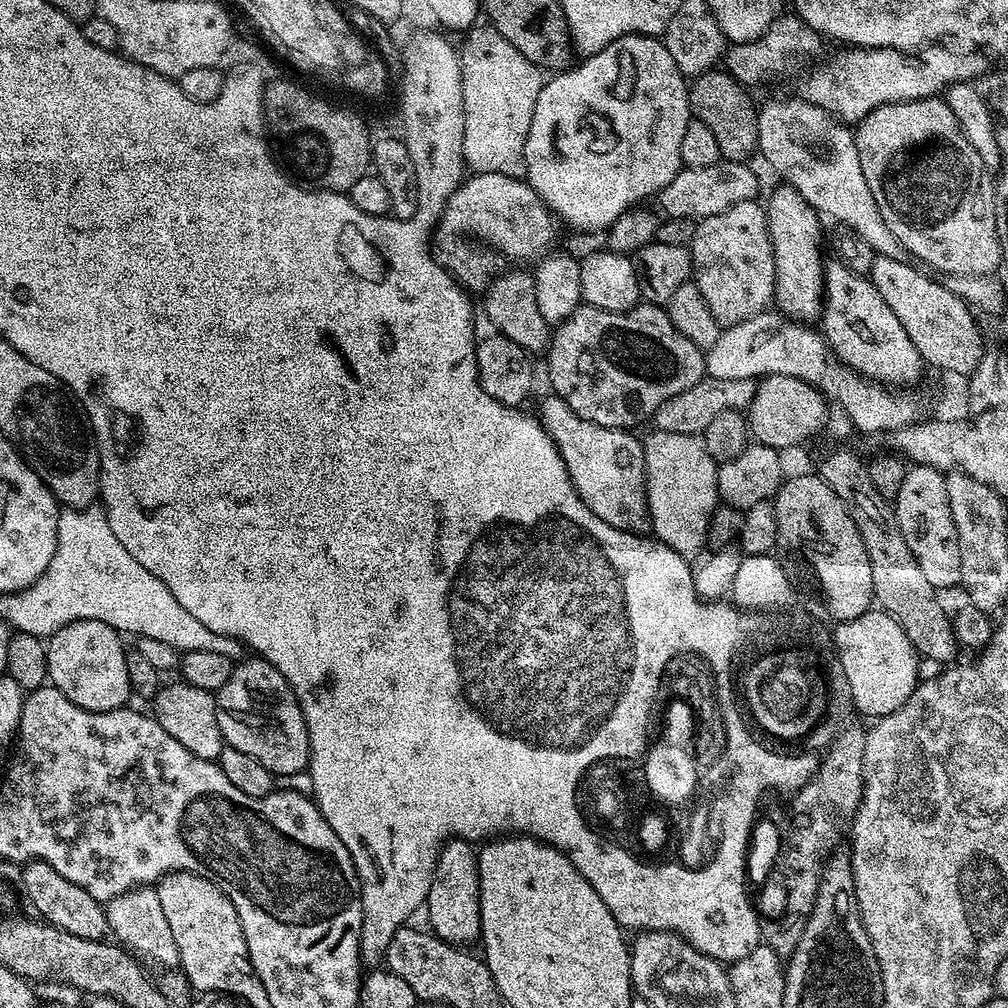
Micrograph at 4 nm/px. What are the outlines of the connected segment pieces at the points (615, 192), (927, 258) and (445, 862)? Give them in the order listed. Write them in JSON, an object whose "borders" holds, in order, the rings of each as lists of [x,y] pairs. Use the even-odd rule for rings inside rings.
{"borders":[[[[623,36],[610,46],[598,50],[598,54],[583,57],[575,66],[560,70],[553,78],[545,79],[542,90],[538,94],[538,102],[534,102],[534,118],[530,118],[530,134],[526,134],[526,150],[524,166],[528,185],[538,194],[540,201],[548,207],[553,217],[565,220],[572,228],[580,232],[603,233],[614,223],[623,212],[629,211],[647,196],[655,197],[660,189],[670,182],[681,170],[680,155],[682,154],[682,134],[686,134],[686,126],[690,119],[688,111],[689,81],[674,66],[674,58],[670,58],[670,50],[666,50],[663,39],[654,36]]],[[[944,99],[883,104],[855,125],[854,135],[862,174],[866,174],[866,186],[870,186],[883,220],[891,224],[894,238],[898,238],[909,257],[917,256],[921,265],[929,264],[924,266],[944,276],[992,276],[995,268],[1001,267],[993,181],[978,150],[970,146],[958,118],[954,118]]],[[[450,838],[441,848],[426,901],[427,927],[439,940],[457,946],[472,946],[480,940],[480,887],[478,886],[477,849],[473,841]]]]}

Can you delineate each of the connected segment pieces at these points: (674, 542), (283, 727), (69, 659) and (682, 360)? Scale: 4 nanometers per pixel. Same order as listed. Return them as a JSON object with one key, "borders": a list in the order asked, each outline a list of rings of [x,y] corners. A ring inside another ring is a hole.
{"borders":[[[[652,430],[648,437],[643,437],[642,443],[651,535],[681,556],[692,558],[700,547],[705,547],[707,530],[714,522],[712,515],[720,500],[716,488],[716,460],[710,458],[700,434],[691,436]]],[[[245,658],[233,667],[232,674],[226,686],[215,693],[218,726],[224,735],[227,747],[242,750],[242,754],[250,754],[257,762],[262,762],[273,777],[279,778],[298,774],[308,767],[310,758],[310,738],[306,730],[306,718],[300,709],[298,698],[292,693],[292,688],[282,674],[270,662],[259,658]]],[[[79,620],[62,626],[62,630],[46,640],[51,687],[87,712],[109,712],[125,707],[134,693],[126,668],[126,645],[120,640],[123,640],[121,633],[106,626],[106,622]]],[[[647,302],[625,312],[598,310],[581,303],[562,323],[555,325],[546,349],[547,356],[548,380],[555,396],[562,398],[575,416],[607,428],[635,429],[635,424],[642,423],[647,416],[648,419],[655,417],[667,400],[690,390],[690,386],[706,375],[706,356],[702,349],[672,325],[661,305]]]]}

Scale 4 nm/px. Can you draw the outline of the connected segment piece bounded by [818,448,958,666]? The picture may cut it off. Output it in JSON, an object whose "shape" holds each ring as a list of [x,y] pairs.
{"shape":[[[836,448],[825,454],[818,474],[828,483],[830,490],[842,498],[846,510],[850,510],[850,518],[854,518],[854,526],[858,526],[858,534],[862,534],[866,554],[870,554],[870,570],[874,572],[875,603],[901,624],[925,661],[937,660],[940,666],[951,665],[957,659],[958,645],[949,613],[944,613],[943,606],[932,597],[935,595],[930,582],[926,582],[918,562],[914,562],[914,554],[910,554],[902,530],[898,530],[896,509],[878,494],[878,490],[874,490],[867,463],[863,459],[860,461],[848,448]]]}

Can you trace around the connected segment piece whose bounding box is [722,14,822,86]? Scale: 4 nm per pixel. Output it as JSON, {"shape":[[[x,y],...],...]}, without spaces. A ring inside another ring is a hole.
{"shape":[[[781,14],[776,17],[774,23],[770,25],[764,32],[763,36],[759,36],[757,40],[751,40],[745,44],[732,44],[727,49],[726,55],[723,57],[723,67],[736,79],[739,84],[745,86],[753,86],[752,84],[760,84],[767,76],[788,76],[791,72],[796,72],[800,68],[800,59],[803,56],[816,56],[820,52],[820,43],[822,37],[820,33],[815,32],[810,26],[806,26],[804,21],[795,14]]]}

